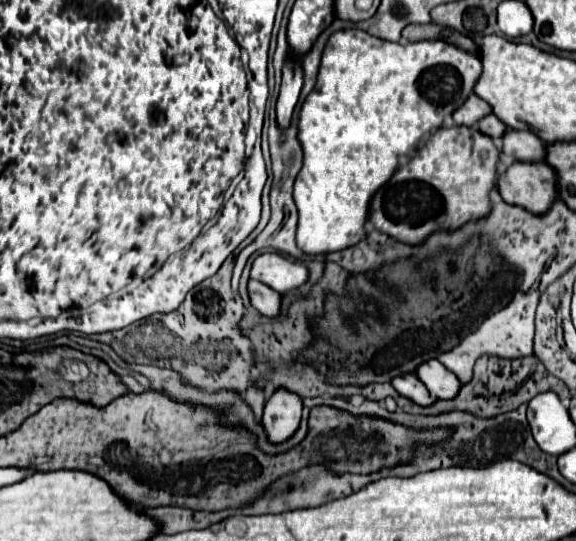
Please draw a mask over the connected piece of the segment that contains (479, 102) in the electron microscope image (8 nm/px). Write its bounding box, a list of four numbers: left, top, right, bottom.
[454,95,492,125]

